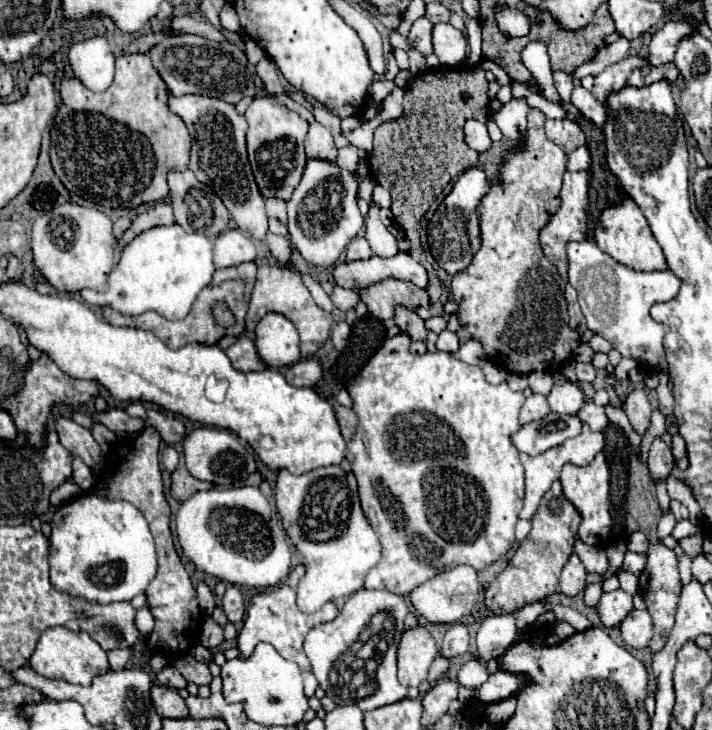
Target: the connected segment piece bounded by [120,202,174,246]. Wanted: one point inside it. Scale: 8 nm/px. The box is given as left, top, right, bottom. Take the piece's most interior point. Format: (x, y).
(160, 214)

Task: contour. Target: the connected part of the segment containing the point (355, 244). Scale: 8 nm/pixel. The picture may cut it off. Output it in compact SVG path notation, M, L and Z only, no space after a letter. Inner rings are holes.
M364 236L352 238L350 244L346 246L346 258L348 260L366 260L372 256L374 256L374 252L372 252L372 248Z

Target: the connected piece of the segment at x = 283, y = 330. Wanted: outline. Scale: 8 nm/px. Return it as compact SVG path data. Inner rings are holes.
M266 314L258 326L256 326L256 350L260 352L260 360L264 360L264 364L268 364L270 368L284 368L284 366L292 366L300 360L300 348L298 348L298 332L294 328L294 324L282 316L282 314Z

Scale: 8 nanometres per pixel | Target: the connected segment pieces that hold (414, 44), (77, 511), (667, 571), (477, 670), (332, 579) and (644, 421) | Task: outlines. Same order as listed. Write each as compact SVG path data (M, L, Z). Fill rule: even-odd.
M418 18L408 36L400 36L398 38L398 32L390 38L392 46L394 48L402 48L402 50L418 50L420 54L424 56L430 56L432 54L432 22L428 18Z
M82 494L52 516L50 580L64 594L112 604L142 594L156 576L156 550L142 512L130 502Z
M660 542L650 544L648 562L646 562L646 568L640 576L640 594L648 606L648 612L654 616L654 638L650 640L650 646L648 646L652 652L662 650L666 644L666 638L668 638L672 624L674 624L674 614L676 614L680 592L682 592L682 584L680 584L680 576L678 576L676 554Z
M470 658L458 672L458 682L462 686L470 686L470 688L480 688L486 678L488 678L486 666L476 658Z
M340 466L316 468L300 476L280 470L274 494L282 526L304 558L306 576L298 584L298 608L312 614L326 602L362 590L364 576L380 562L380 540L362 514L354 474L346 474Z
M634 390L628 394L626 398L626 406L624 406L624 412L634 428L634 432L638 432L640 436L644 436L644 432L648 430L650 426L650 414L652 414L652 408L648 404L648 398L642 390Z

